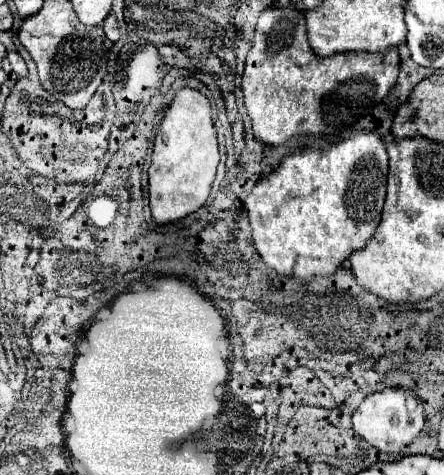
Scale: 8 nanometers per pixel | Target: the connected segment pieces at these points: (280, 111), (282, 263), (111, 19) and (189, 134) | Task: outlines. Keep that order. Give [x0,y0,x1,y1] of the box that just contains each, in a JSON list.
[[242,7,400,145],[246,131,388,279],[102,15,120,43],[148,87,220,223]]

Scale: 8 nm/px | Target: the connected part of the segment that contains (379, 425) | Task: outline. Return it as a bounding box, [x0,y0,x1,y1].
[352,387,424,453]

